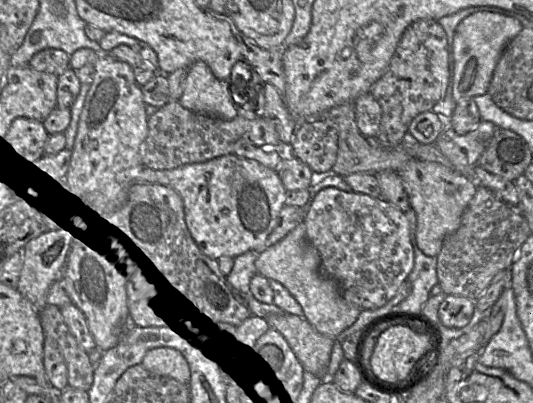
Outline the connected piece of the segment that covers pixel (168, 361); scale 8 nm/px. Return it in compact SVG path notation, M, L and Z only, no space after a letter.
M153 348L145 354L142 365L155 374L174 378L186 385L190 384L190 366L183 354L176 349Z

